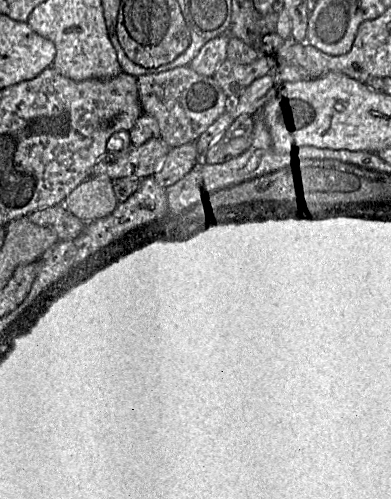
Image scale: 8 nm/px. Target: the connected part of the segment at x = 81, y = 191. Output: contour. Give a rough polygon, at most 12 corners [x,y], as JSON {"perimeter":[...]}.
{"perimeter":[[91,176],[63,204],[83,222],[118,205],[113,180]]}

